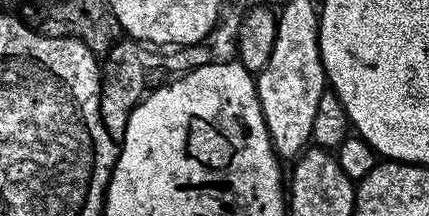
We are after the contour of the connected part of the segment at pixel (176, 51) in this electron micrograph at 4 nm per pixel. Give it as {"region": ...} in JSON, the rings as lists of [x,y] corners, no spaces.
{"region":[[[120,40],[107,51],[102,62],[102,77],[100,80],[100,119],[106,132],[117,144],[124,141],[128,117],[132,110],[140,103],[146,93],[144,77],[156,74],[159,70],[169,70],[172,76],[181,72],[196,69],[197,66],[213,61],[214,54],[207,50],[207,45],[195,46],[166,46],[157,48],[147,42],[135,40]]]}

